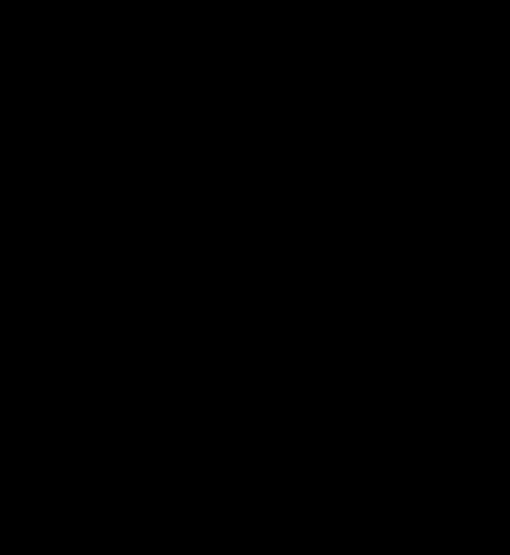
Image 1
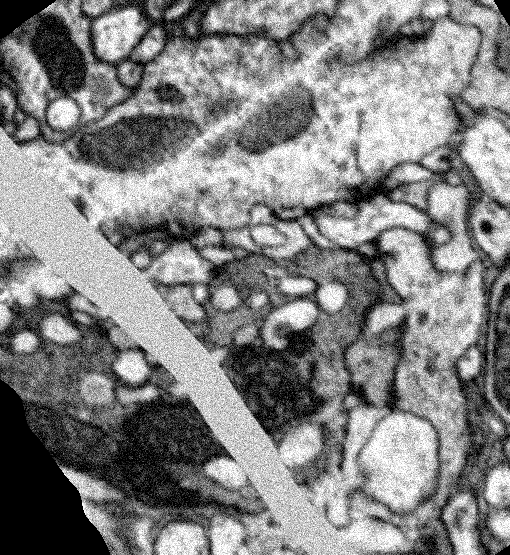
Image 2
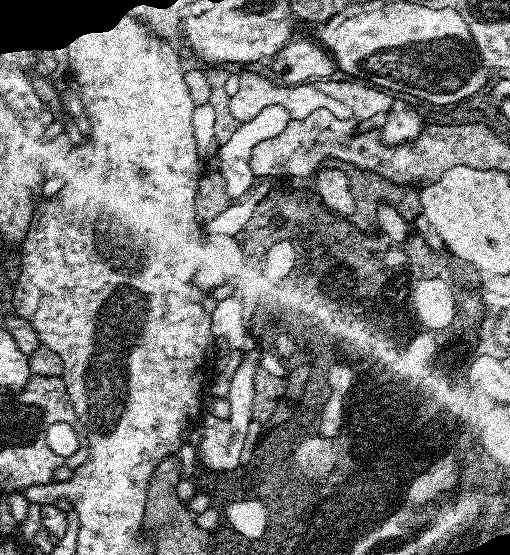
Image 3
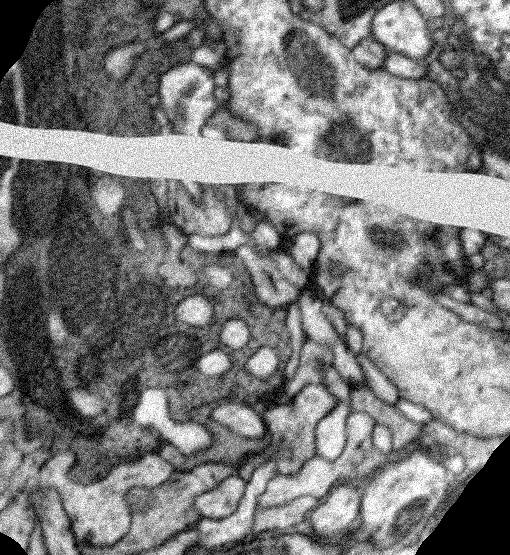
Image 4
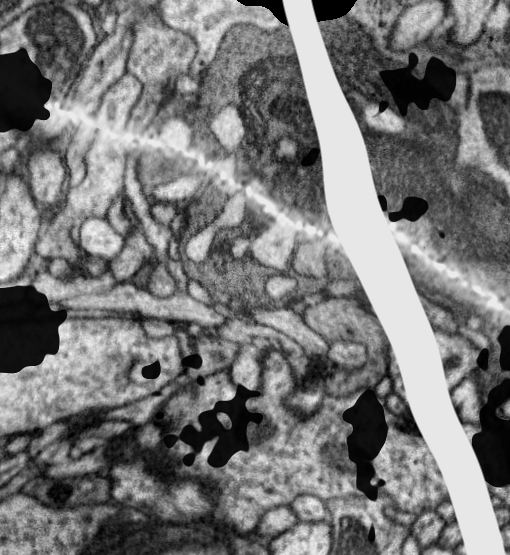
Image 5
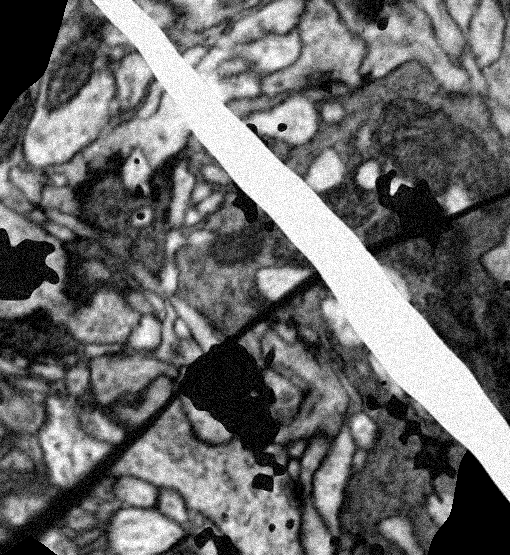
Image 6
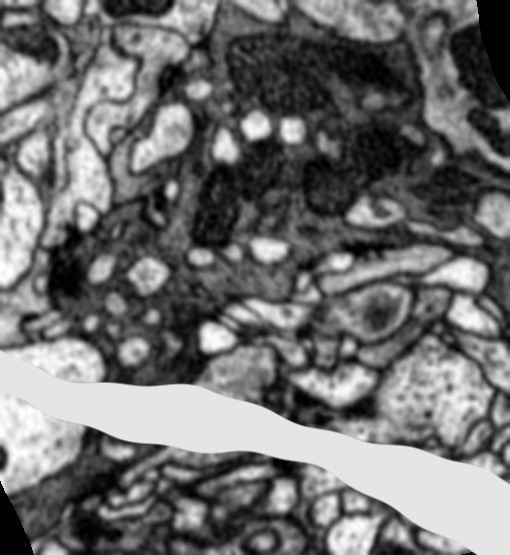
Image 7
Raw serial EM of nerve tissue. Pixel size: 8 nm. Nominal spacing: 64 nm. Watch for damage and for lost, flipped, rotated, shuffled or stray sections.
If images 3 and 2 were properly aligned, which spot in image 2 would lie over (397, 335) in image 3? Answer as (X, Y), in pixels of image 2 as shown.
(265, 420)

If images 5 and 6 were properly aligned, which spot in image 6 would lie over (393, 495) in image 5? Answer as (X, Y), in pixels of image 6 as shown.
(246, 540)

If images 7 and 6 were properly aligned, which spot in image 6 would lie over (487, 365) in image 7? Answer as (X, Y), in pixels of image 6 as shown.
(307, 525)

